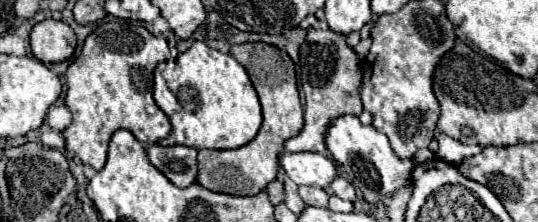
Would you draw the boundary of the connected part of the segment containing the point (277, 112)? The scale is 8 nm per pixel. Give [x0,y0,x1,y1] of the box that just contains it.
[197,42,303,196]

